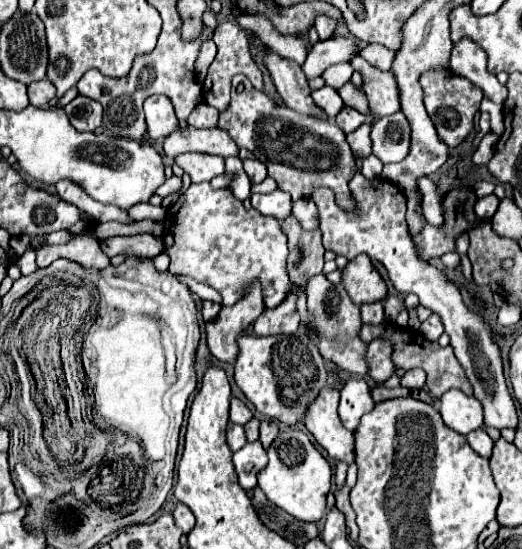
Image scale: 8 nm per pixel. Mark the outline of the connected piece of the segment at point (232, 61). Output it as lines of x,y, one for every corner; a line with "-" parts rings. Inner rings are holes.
222,23
216,27
216,35
214,35
214,43
218,47
218,55
212,61
206,81
204,81
204,101
212,107
216,107
218,111
226,111
228,103
230,103
230,81
236,73
242,73
250,79
250,83
256,89
262,89
262,73
256,67
252,55
250,55
250,43
248,37
244,35
244,31
236,25
236,23

